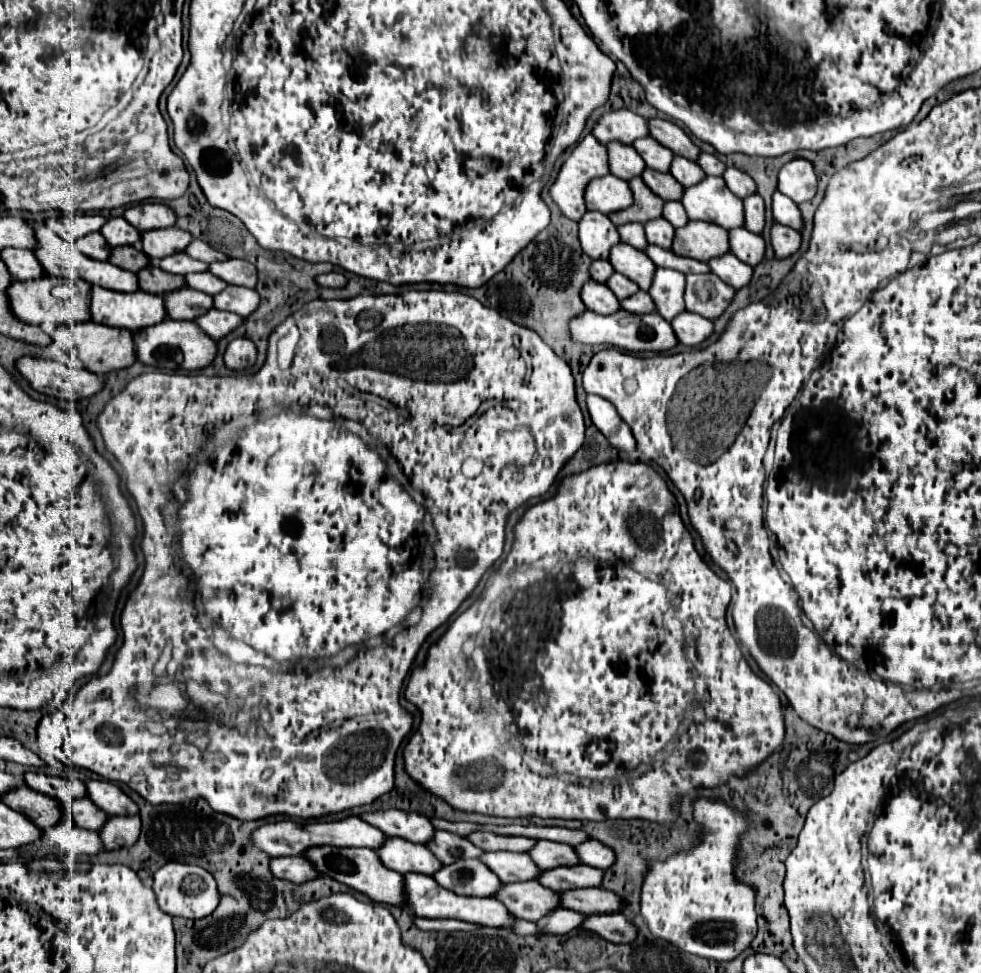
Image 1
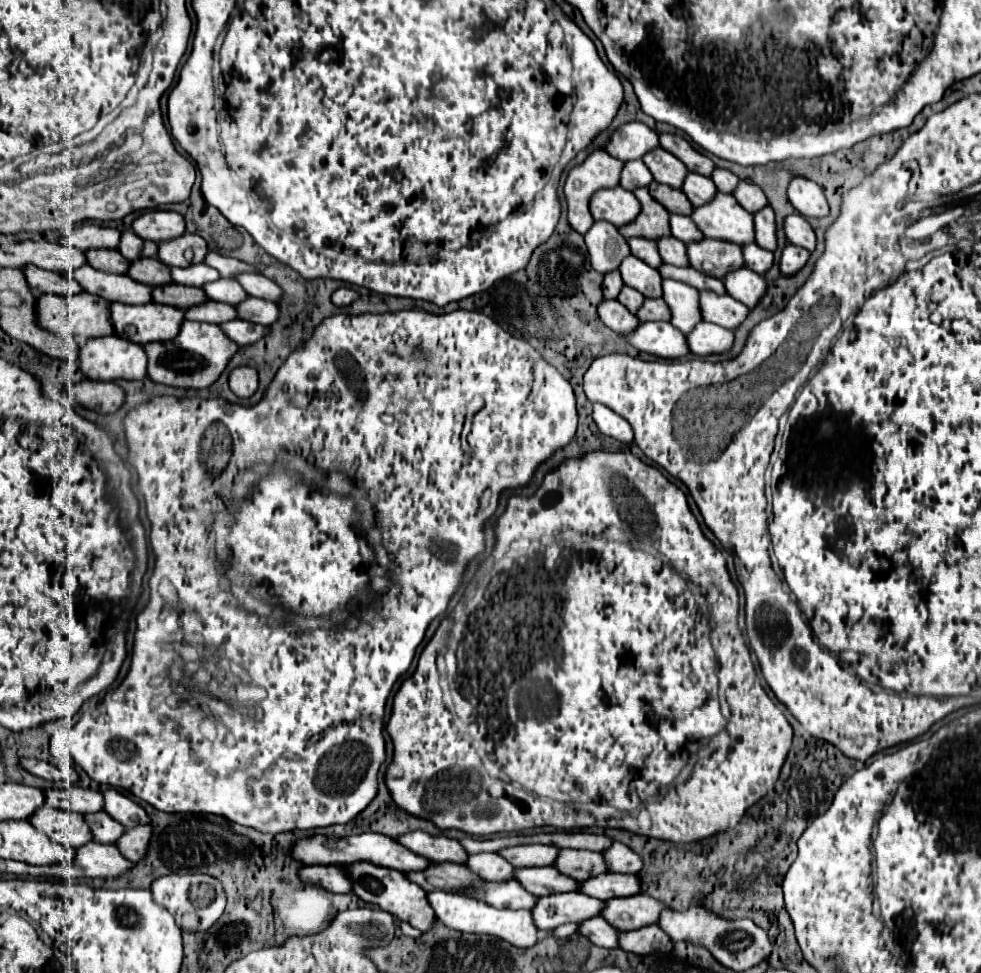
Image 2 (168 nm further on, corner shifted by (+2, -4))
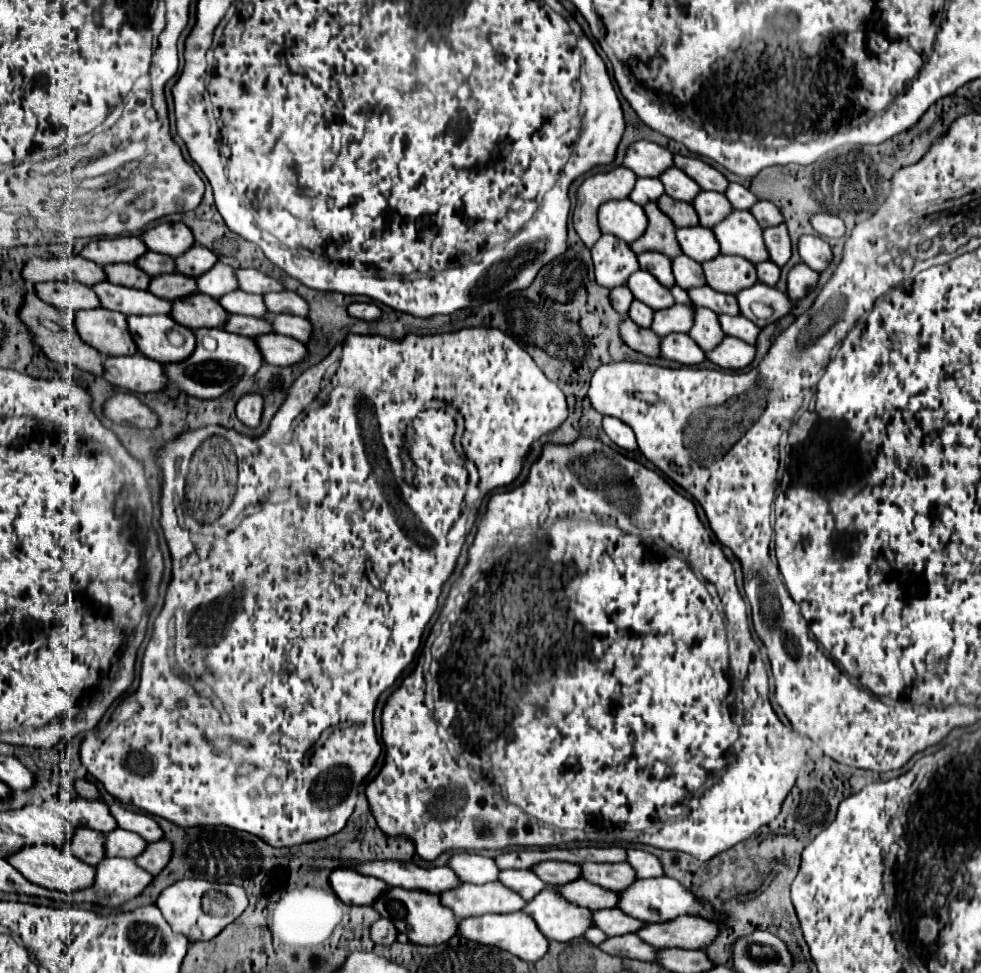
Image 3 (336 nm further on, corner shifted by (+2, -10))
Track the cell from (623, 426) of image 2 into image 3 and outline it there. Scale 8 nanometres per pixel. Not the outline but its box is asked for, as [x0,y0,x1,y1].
[602,416,638,450]

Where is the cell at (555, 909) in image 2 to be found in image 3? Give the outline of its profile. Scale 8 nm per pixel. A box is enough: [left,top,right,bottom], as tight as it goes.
[592,910,644,936]

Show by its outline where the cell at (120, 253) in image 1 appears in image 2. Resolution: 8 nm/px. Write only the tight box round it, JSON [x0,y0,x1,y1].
[128,258,172,286]

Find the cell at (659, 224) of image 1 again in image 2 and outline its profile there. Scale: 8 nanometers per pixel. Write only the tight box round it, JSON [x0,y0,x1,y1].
[656,236,688,266]

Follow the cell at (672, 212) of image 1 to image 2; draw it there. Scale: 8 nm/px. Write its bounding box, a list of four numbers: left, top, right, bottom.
[670,214,702,244]

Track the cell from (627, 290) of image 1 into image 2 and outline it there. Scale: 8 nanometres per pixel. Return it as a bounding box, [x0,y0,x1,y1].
[618,286,644,314]

